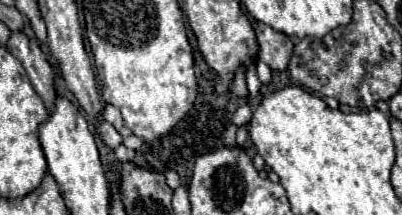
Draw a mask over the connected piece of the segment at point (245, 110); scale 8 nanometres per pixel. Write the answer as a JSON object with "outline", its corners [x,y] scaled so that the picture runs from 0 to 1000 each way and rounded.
{"outline":[[[619,479],[597,493],[577,544],[577,572],[587,586],[602,586],[614,577],[627,544],[627,507]]]}

